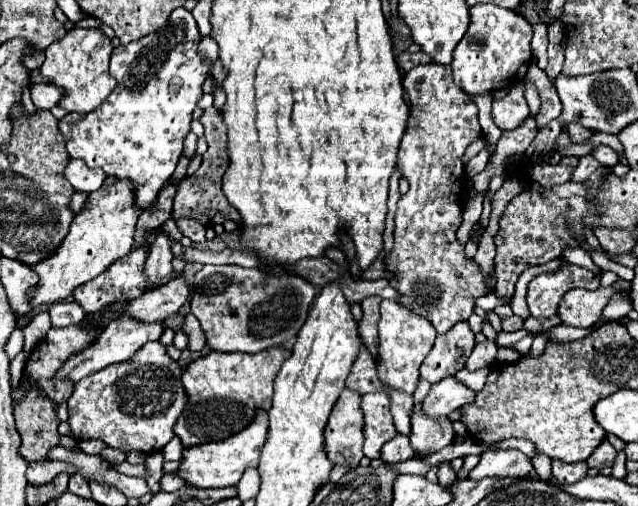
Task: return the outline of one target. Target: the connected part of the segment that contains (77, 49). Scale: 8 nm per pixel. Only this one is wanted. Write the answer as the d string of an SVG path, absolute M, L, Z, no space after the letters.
M78 27L70 29L64 35L64 39L54 41L46 49L46 59L40 67L40 75L48 79L50 85L64 89L64 95L58 101L62 109L70 113L72 111L90 113L92 109L96 109L96 105L100 105L100 101L104 101L104 97L108 97L108 93L116 85L116 81L108 71L110 53L112 53L112 43L100 29L78 29Z

